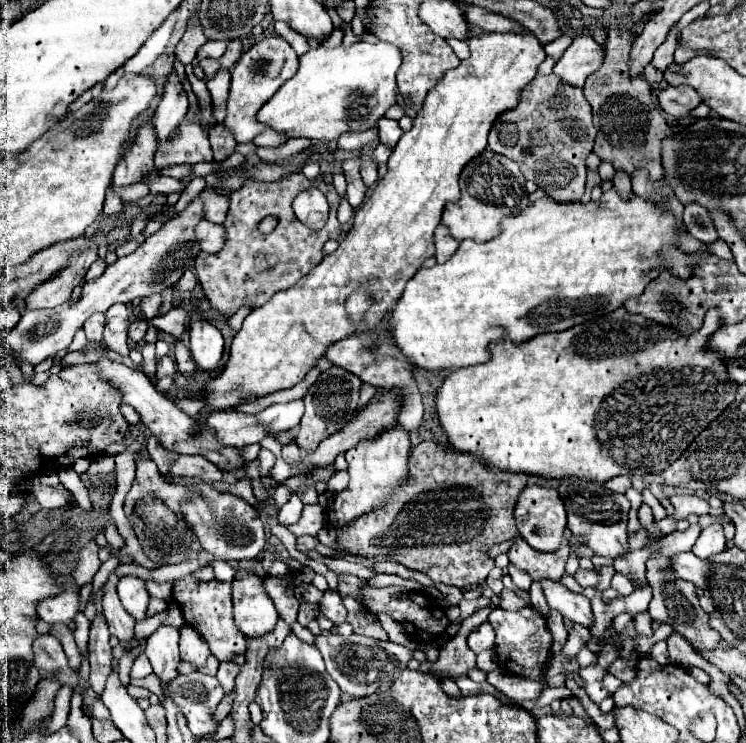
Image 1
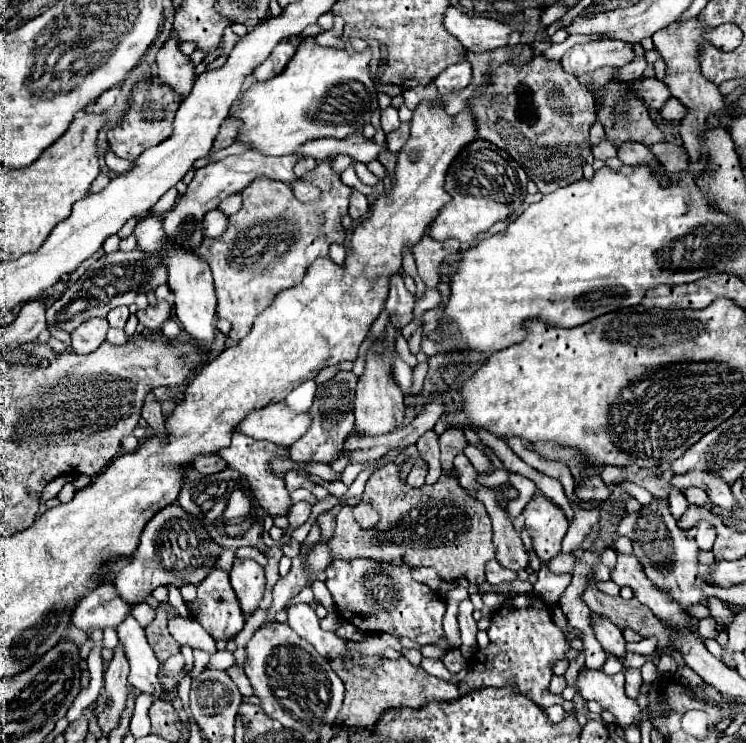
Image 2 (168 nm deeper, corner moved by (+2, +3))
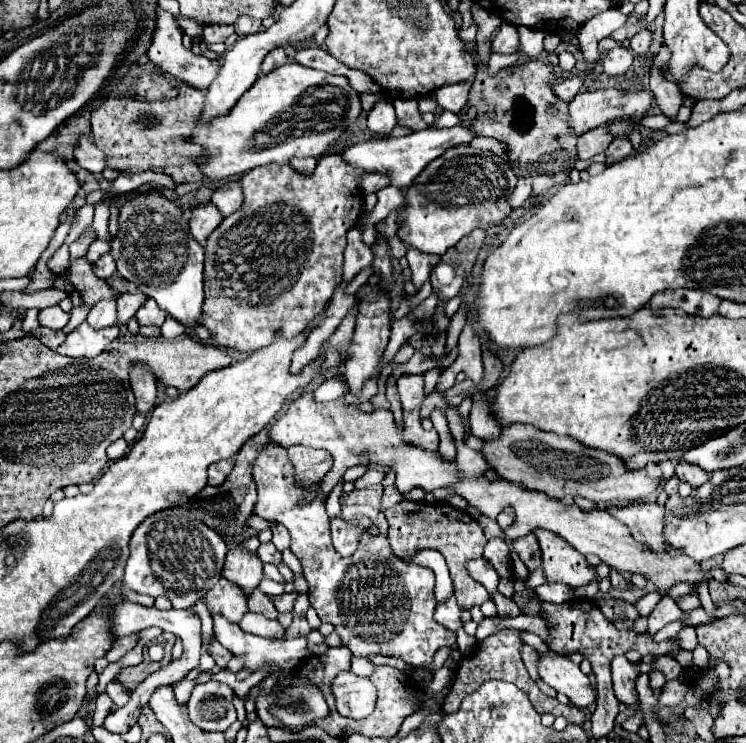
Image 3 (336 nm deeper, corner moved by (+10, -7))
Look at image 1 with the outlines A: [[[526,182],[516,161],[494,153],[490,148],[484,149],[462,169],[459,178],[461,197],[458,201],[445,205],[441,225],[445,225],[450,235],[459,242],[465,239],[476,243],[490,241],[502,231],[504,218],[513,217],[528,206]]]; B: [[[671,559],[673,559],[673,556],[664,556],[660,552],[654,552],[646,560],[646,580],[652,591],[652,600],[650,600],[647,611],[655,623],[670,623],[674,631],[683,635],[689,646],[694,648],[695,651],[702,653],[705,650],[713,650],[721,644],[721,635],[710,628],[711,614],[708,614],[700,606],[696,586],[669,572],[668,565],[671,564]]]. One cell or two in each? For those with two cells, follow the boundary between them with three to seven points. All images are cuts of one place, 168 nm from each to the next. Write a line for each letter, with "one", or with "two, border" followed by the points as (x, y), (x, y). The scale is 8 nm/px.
A: one
B: one

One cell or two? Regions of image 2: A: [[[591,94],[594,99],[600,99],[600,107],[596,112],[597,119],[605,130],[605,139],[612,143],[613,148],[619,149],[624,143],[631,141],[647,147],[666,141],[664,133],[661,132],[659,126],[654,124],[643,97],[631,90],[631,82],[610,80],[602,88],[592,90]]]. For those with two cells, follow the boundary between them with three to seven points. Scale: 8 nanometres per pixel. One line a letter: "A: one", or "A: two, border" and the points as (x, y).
A: one

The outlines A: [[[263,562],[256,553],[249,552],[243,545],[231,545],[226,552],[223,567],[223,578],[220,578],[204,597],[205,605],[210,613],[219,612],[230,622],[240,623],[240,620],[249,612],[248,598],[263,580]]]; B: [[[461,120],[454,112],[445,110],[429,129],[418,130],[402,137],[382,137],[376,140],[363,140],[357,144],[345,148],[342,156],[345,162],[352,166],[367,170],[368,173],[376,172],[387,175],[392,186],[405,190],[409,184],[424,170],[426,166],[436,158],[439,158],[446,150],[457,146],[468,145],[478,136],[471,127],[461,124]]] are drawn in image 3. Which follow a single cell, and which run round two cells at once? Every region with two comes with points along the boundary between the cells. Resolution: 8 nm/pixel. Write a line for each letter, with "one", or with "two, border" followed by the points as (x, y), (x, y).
A: two, border (223, 578), (225, 577), (233, 581), (248, 595)
B: two, border (460, 124), (458, 123), (450, 127), (431, 127)

